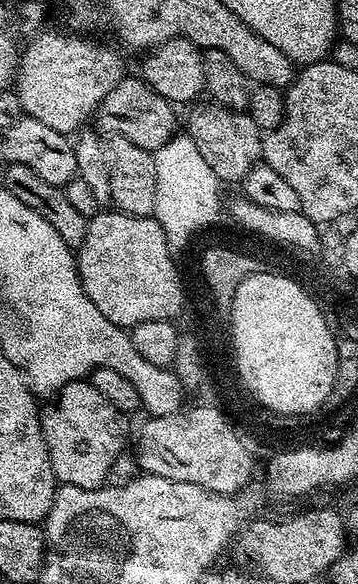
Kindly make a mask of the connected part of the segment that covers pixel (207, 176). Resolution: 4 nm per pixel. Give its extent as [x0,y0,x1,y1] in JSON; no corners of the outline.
[153,135,219,246]

